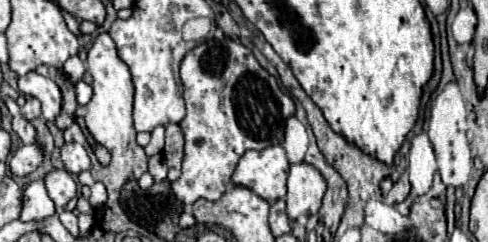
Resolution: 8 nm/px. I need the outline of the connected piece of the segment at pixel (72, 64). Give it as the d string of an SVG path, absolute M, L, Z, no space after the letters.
M70 56L70 58L64 62L64 72L66 72L72 80L80 80L82 74L84 74L82 60L80 60L78 56Z

